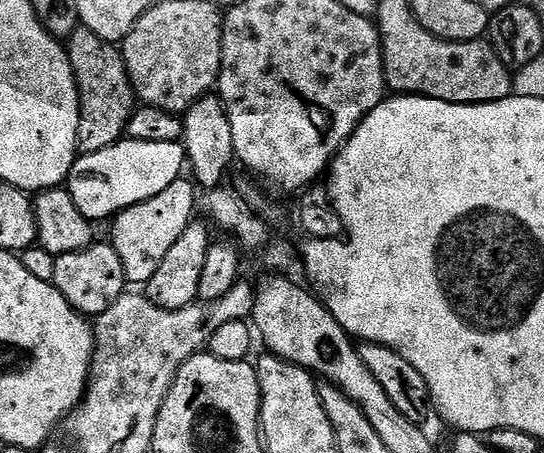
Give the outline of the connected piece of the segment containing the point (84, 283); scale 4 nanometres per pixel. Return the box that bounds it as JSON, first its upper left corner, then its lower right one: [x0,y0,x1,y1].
[52,242,126,318]

